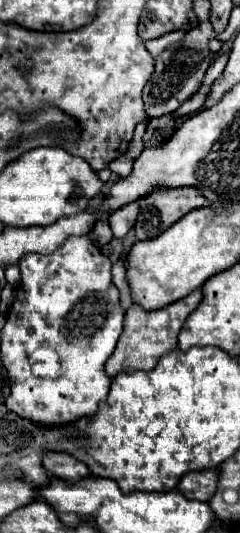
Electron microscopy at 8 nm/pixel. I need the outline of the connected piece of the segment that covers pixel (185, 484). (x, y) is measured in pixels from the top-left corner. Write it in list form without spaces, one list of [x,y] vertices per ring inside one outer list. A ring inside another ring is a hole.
[[[202,470],[202,472],[188,472],[182,476],[178,488],[184,496],[192,496],[192,500],[210,500],[216,492],[218,472],[216,470]]]

